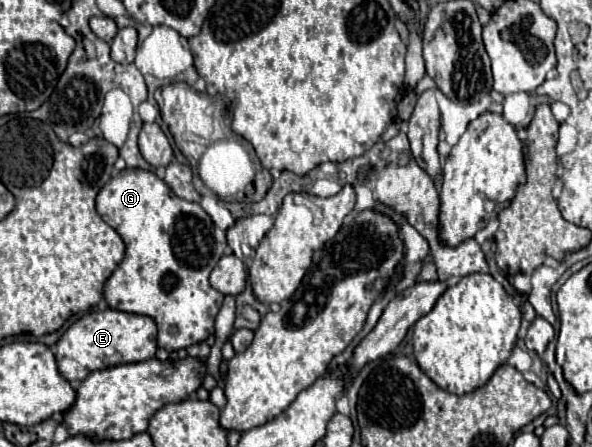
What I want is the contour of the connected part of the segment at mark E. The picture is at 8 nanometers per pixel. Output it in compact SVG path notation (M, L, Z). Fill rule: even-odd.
M104 310L104 312L88 312L80 320L76 320L56 342L56 364L60 374L76 384L82 382L90 372L118 366L144 362L154 358L156 354L156 324L148 316L128 314L120 310Z

